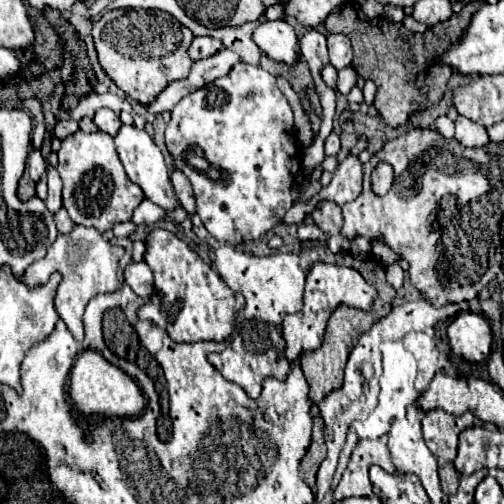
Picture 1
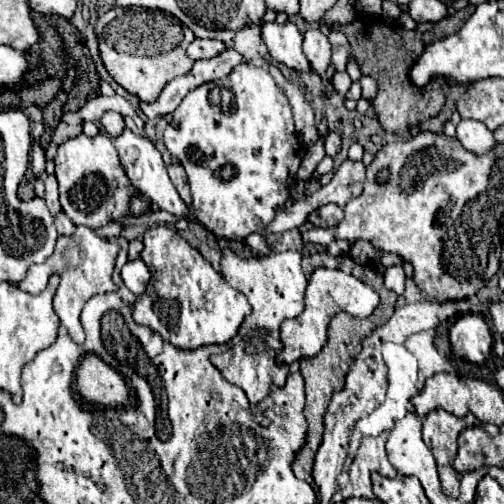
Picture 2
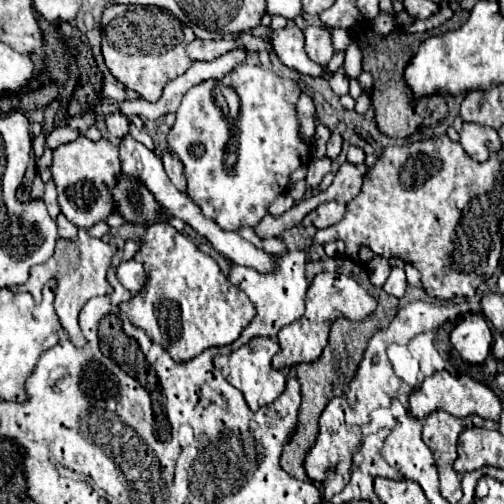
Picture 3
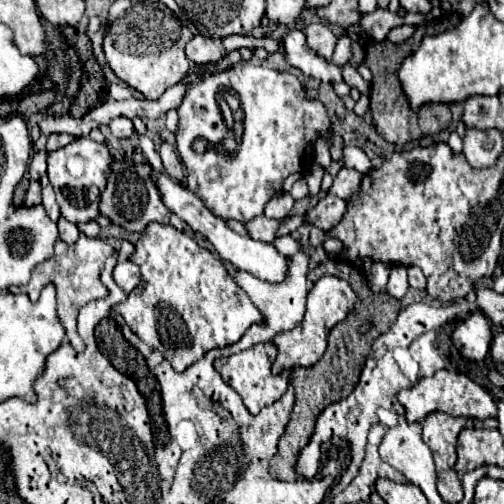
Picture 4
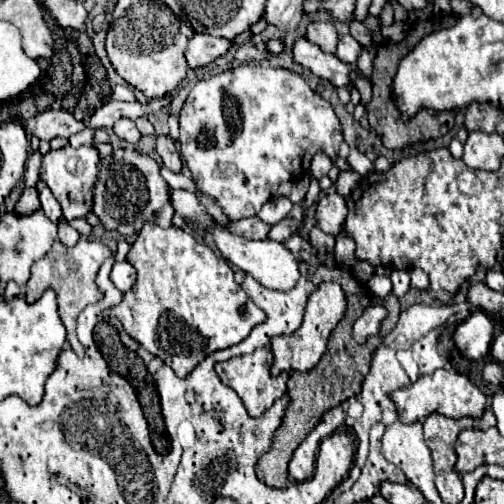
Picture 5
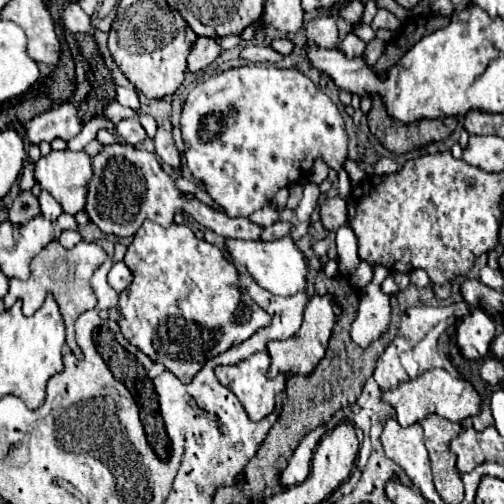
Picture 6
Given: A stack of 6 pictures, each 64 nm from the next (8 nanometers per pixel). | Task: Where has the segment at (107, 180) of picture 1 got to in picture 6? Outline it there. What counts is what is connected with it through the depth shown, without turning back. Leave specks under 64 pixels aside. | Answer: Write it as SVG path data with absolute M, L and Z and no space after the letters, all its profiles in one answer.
M52 150L48 156L42 156L34 168L34 178L40 188L50 192L66 214L76 214L84 208L90 176L90 156L84 152Z

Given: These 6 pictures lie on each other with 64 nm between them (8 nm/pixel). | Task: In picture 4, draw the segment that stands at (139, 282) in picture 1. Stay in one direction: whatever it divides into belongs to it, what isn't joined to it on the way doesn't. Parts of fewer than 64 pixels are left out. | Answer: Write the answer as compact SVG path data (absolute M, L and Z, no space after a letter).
M130 260L126 262L118 262L116 268L114 268L114 282L124 290L124 292L130 292L138 286L140 282L140 270L136 264L132 264Z

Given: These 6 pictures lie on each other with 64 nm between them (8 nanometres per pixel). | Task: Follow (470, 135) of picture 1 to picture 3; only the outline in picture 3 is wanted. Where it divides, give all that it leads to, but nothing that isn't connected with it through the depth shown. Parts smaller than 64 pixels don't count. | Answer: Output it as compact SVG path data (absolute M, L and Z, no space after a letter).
M464 122L460 130L460 144L466 150L466 154L476 162L488 160L490 154L502 148L498 132L494 128L486 128L480 124L468 124L468 122Z

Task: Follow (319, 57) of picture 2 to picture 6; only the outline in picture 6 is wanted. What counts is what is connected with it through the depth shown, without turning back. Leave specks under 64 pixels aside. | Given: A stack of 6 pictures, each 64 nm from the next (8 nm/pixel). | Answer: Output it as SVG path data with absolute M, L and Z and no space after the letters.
M320 14L318 18L306 24L306 36L310 44L316 44L320 48L336 48L338 42L336 20L328 14Z

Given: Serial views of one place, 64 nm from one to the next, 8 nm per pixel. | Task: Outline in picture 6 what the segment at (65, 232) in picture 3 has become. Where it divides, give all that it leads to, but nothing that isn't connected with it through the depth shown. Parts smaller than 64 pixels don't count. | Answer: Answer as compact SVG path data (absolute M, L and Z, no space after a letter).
M66 230L66 232L62 232L60 238L58 238L58 242L60 242L64 248L72 248L72 246L76 246L80 240L82 240L82 238L80 238L80 234L78 234L76 230Z

